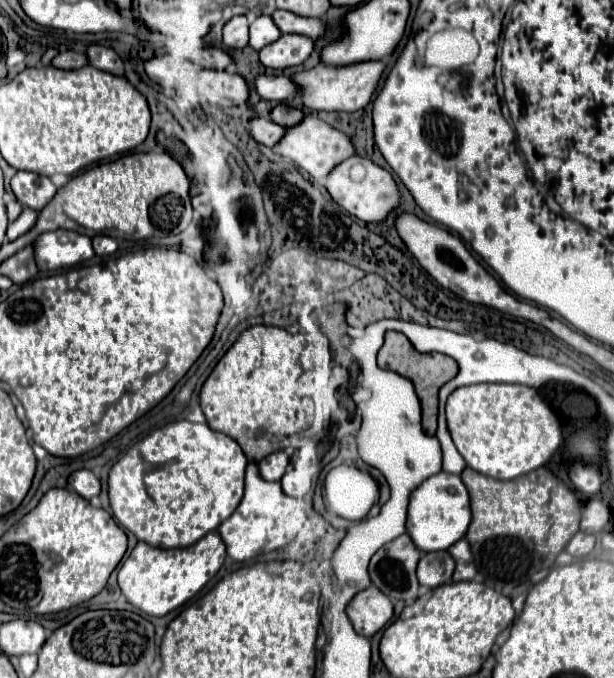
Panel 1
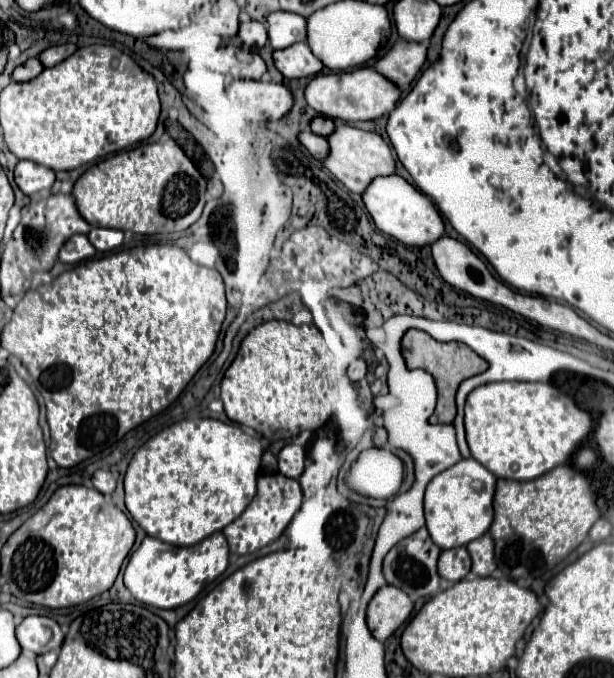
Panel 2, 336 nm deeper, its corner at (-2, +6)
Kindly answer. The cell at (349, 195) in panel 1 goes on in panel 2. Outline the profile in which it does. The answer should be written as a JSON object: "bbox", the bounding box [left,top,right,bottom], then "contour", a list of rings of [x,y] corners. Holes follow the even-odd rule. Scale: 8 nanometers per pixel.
{"bbox":[361,174,443,246],"contour":[[[399,174],[379,176],[367,184],[367,190],[361,194],[367,212],[371,214],[377,230],[393,236],[395,240],[409,246],[425,246],[443,236],[443,220],[435,210],[433,202],[421,194],[415,186],[411,186]]]}

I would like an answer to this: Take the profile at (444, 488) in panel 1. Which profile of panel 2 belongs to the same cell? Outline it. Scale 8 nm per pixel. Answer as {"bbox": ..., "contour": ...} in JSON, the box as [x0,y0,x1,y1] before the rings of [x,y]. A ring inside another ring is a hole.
{"bbox":[425,458,495,548],"contour":[[[475,458],[457,462],[453,468],[437,474],[425,490],[425,526],[431,540],[441,548],[465,546],[489,530],[493,520],[493,492],[495,476],[483,468]]]}

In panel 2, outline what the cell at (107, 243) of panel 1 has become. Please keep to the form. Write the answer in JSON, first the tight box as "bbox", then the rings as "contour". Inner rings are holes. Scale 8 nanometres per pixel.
{"bbox":[87,228,123,252],"contour":[[[91,228],[87,238],[99,252],[111,252],[117,246],[121,246],[123,232],[113,230],[113,228]]]}

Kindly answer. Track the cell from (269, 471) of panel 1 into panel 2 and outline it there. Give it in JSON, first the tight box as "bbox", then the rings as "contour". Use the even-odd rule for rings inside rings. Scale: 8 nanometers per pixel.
{"bbox":[279,444,305,478],"contour":[[[287,444],[279,452],[279,472],[289,478],[299,478],[303,472],[303,462],[305,462],[305,450],[303,446]]]}

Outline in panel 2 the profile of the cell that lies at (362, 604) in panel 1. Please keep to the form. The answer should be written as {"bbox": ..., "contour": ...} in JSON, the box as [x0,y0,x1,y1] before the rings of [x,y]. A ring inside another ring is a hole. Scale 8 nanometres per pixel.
{"bbox":[367,586,413,642],"contour":[[[383,586],[367,606],[367,626],[371,634],[385,642],[413,612],[413,602],[397,586]]]}

